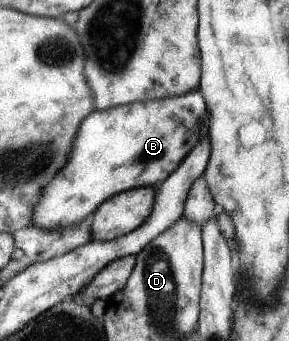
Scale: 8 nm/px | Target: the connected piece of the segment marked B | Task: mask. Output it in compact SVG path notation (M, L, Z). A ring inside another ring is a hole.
M200 87L178 97L134 102L100 111L93 110L81 122L64 167L58 169L57 175L54 175L54 178L50 179L48 185L42 189L42 198L37 205L34 205L30 225L42 229L68 227L81 222L85 215L92 213L114 194L136 187L156 186L164 182L186 155L189 155L192 147L200 141L200 137L209 133L209 123L208 107L204 97L201 96Z

